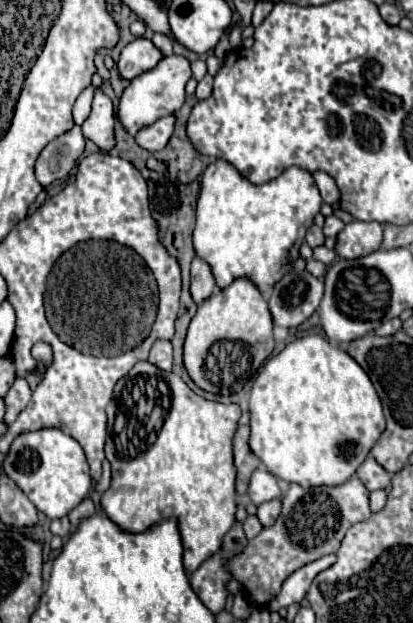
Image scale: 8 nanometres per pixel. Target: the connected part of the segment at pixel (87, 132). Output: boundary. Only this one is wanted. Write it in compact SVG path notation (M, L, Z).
M96 91L94 103L92 103L92 113L82 125L84 137L94 141L102 151L110 151L116 145L114 123L116 123L116 117L114 117L112 101L102 91Z

